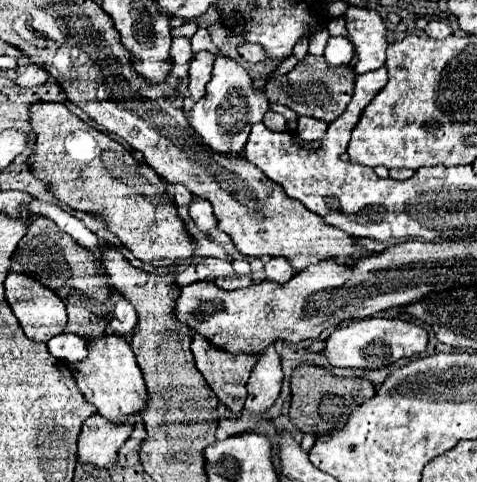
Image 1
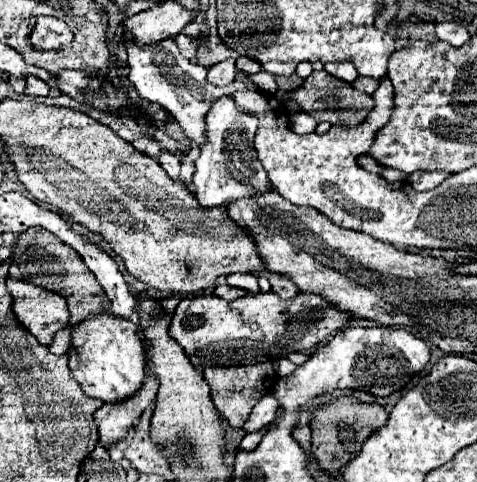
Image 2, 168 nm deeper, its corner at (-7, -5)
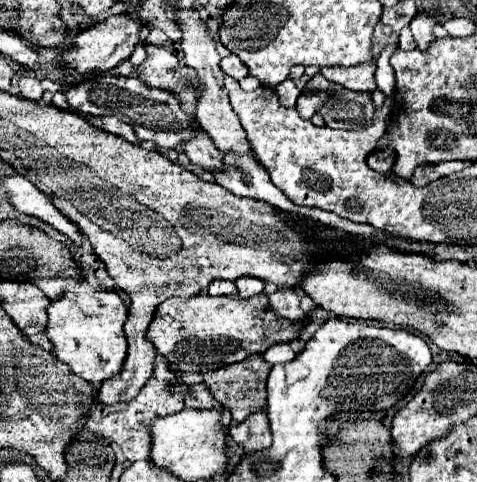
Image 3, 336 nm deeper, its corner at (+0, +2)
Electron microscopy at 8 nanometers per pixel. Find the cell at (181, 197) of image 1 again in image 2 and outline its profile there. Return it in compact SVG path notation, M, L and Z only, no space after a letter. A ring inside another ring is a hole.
M161 150L161 158L163 158L163 168L169 172L169 176L173 178L173 180L179 180L179 182L185 182L183 180L183 176L179 174L179 158L175 156L175 154L171 154L171 152L167 152L167 150Z

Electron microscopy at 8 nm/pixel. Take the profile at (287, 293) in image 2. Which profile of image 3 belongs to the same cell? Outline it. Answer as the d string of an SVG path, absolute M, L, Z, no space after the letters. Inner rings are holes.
M278 289L276 293L272 293L270 307L278 317L294 323L300 323L306 319L306 313L300 309L300 297L294 289Z

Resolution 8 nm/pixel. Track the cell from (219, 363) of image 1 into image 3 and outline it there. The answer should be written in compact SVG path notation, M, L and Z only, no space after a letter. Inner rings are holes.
M252 355L246 361L240 363L232 363L228 367L216 369L216 371L208 371L204 375L204 381L208 385L208 389L212 391L212 395L232 413L234 421L244 421L248 415L264 411L266 409L266 379L270 373L272 365L266 363L262 359L262 355Z

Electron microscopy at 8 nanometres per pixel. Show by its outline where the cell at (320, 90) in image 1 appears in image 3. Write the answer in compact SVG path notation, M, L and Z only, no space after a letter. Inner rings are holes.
M320 73L308 83L308 89L330 89L334 91L326 105L318 111L326 125L332 129L360 129L372 125L374 105L370 93L352 93L348 89L340 89L332 81L324 79Z

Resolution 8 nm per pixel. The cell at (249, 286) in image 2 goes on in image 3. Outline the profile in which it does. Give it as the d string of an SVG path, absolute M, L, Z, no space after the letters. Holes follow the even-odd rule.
M240 277L240 281L236 281L236 287L242 299L250 299L264 291L264 281L256 281L256 277Z

